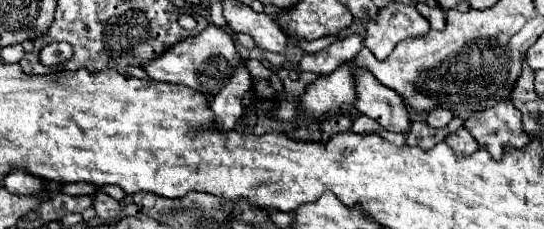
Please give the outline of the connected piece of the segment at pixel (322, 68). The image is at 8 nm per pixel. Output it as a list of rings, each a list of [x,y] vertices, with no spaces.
[[[349,35],[345,39],[337,39],[333,45],[329,45],[327,49],[323,49],[315,55],[305,53],[301,59],[301,69],[313,71],[319,75],[333,73],[337,67],[351,61],[359,53],[361,43],[363,43],[363,39],[359,35]]]

